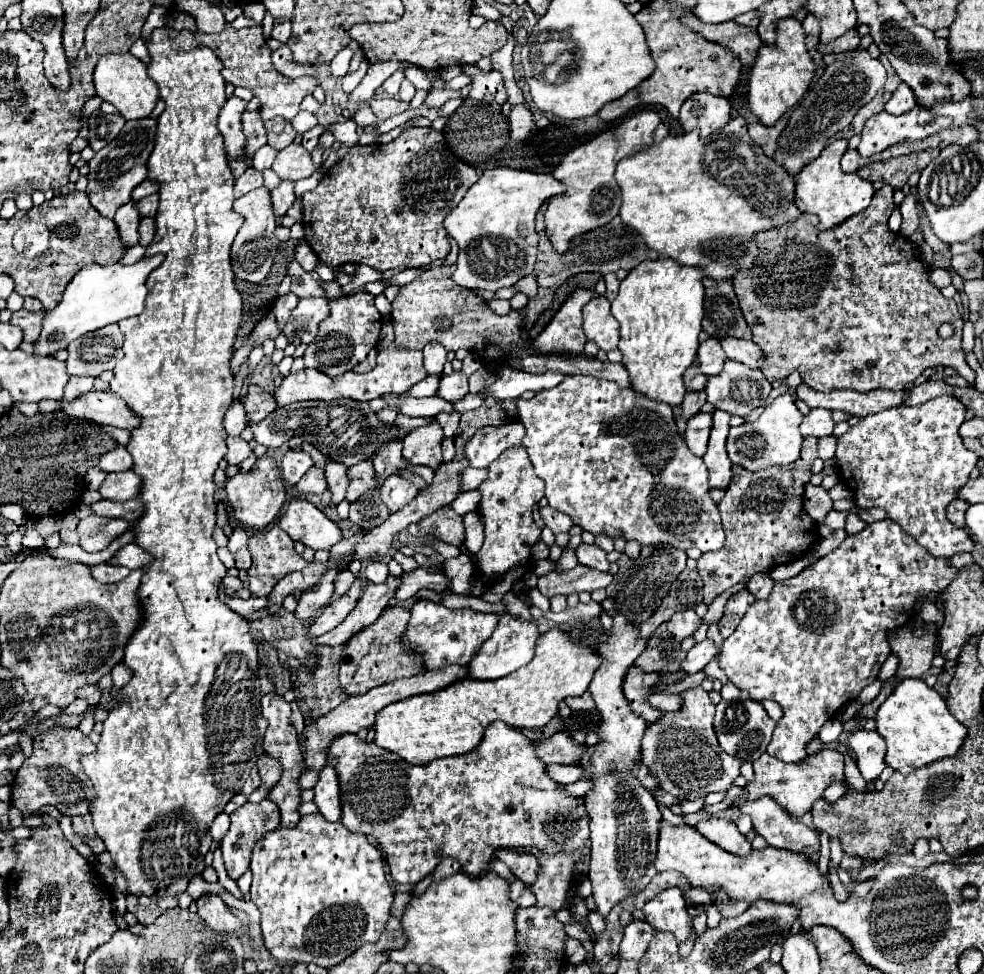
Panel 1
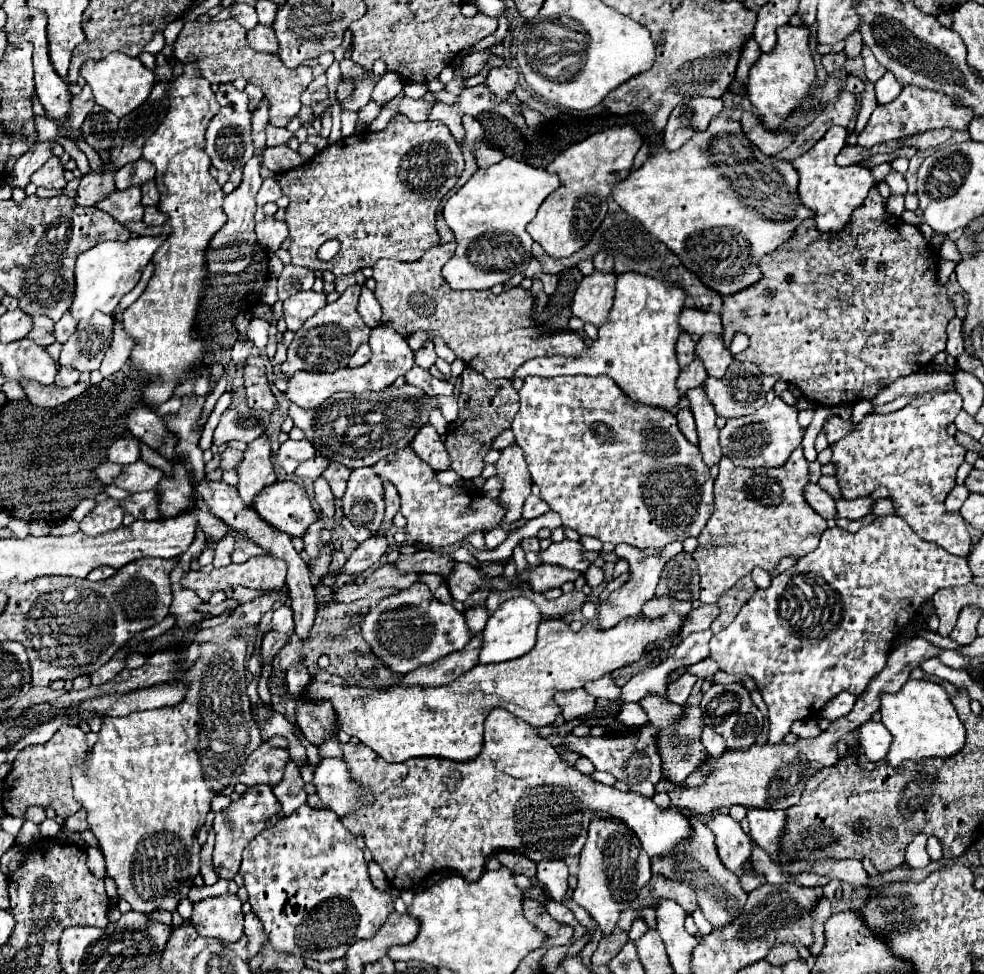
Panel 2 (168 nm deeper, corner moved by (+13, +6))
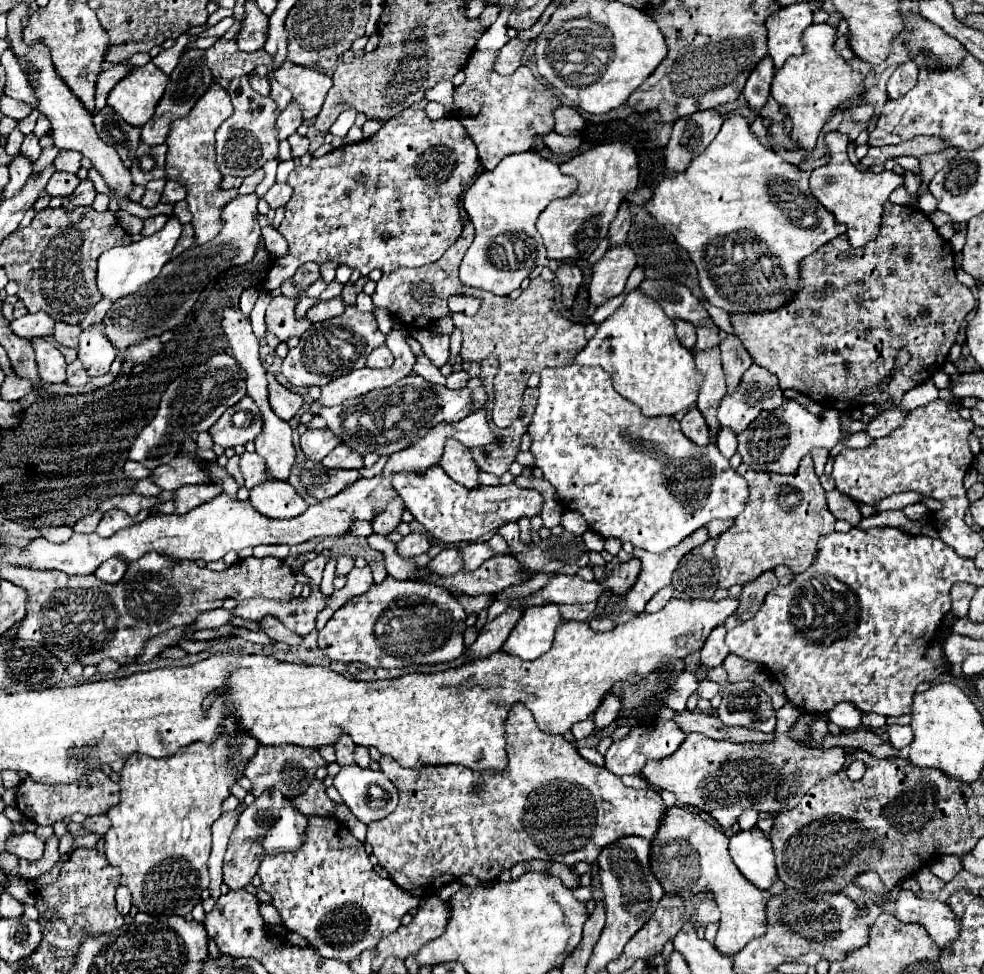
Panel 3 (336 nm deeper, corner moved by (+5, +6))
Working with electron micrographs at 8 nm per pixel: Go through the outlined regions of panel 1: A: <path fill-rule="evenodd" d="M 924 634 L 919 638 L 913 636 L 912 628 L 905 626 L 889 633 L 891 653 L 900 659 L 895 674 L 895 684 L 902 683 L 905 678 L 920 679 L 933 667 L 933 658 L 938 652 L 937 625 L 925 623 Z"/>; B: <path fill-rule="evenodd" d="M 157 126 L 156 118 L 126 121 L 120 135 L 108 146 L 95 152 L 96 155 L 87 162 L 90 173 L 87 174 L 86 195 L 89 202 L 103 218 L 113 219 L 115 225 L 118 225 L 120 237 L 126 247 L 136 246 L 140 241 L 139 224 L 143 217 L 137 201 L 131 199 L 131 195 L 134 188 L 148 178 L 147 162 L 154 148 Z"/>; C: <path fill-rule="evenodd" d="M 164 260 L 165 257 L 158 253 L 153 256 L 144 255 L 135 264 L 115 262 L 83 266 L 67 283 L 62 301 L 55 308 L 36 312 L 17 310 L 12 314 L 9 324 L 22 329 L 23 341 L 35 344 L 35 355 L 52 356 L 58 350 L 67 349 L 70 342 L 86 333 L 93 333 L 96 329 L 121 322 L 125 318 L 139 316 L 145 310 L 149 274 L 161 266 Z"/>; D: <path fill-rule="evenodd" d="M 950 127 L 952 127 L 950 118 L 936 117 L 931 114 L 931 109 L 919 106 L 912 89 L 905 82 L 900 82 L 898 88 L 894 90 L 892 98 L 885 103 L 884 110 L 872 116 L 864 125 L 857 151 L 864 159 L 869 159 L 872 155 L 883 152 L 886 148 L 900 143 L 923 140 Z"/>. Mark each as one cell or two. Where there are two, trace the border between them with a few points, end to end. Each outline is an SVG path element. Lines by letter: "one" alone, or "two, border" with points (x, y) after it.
A: one
B: two, border (130, 198), (115, 212), (113, 219)
C: two, border (45, 311), (41, 329), (34, 343)
D: two, border (918, 106), (898, 115), (884, 110)

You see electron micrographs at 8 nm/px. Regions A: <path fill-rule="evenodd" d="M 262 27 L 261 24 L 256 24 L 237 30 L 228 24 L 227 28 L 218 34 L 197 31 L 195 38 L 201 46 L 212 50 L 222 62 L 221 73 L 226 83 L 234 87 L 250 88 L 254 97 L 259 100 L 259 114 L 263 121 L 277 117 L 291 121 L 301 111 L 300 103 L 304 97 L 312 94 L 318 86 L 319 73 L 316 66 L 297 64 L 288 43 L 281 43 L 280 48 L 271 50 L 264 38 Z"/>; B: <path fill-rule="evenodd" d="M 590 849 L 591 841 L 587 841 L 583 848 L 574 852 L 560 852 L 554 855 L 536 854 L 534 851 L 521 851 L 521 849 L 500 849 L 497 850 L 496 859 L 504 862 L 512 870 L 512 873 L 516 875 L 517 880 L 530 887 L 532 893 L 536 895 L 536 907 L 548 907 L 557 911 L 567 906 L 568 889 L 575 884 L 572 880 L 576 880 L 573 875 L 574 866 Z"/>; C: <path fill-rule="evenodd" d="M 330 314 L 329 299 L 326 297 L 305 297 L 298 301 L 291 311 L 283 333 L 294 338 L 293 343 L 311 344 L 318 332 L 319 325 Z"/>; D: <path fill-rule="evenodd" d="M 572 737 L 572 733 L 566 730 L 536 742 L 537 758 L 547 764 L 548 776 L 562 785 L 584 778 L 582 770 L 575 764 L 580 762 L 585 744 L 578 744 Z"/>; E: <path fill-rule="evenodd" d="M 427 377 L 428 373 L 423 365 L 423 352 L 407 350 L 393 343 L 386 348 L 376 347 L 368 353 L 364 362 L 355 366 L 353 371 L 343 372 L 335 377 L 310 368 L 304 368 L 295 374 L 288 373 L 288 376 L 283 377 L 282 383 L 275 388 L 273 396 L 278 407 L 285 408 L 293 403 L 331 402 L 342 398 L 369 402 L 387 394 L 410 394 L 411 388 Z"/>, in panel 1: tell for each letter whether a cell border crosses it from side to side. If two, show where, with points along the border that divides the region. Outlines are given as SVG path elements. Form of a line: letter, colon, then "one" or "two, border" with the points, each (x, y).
A: two, border (271, 50), (271, 64), (280, 73), (287, 77), (301, 75), (314, 75), (317, 77)
B: two, border (538, 854), (538, 873), (530, 886)
C: one
D: two, border (547, 765), (553, 762), (574, 765)
E: two, border (376, 348), (376, 363), (370, 371), (352, 371)

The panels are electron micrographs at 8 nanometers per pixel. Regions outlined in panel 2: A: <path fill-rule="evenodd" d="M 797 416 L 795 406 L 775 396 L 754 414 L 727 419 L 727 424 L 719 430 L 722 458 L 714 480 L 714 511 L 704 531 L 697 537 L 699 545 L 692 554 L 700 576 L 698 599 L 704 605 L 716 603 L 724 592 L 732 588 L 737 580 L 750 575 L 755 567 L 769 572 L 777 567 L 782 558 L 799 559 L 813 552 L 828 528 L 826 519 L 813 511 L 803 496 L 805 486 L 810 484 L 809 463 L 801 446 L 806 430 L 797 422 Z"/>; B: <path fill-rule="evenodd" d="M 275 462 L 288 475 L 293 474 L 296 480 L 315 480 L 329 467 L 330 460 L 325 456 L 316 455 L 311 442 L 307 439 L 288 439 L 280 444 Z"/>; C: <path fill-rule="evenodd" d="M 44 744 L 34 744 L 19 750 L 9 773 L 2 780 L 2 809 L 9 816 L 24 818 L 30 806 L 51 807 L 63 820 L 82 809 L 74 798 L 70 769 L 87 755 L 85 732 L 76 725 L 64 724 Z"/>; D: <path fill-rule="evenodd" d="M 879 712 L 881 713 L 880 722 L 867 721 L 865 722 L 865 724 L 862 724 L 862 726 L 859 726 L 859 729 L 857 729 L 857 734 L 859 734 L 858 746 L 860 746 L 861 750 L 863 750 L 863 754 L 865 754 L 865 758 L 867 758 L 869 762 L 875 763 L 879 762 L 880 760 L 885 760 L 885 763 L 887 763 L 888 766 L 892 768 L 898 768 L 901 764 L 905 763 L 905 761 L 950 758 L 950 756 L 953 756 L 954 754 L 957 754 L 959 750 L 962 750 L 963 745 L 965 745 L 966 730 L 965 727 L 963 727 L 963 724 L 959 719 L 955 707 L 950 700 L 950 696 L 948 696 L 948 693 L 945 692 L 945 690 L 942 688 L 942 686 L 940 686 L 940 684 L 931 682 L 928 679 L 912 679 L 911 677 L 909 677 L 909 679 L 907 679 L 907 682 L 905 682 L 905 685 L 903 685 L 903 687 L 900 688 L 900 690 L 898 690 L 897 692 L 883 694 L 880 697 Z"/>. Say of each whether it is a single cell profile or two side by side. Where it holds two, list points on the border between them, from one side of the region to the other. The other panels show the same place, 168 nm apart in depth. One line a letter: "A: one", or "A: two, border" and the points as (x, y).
A: two, border (800, 445), (790, 452), (782, 464), (771, 467), (738, 466), (728, 457), (722, 456)
B: two, border (315, 454), (313, 457), (303, 460), (293, 470), (293, 473)
C: one
D: two, border (880, 721), (891, 737), (884, 759)

